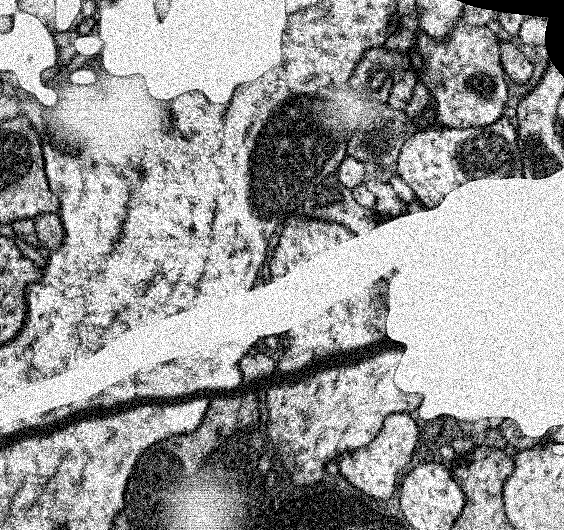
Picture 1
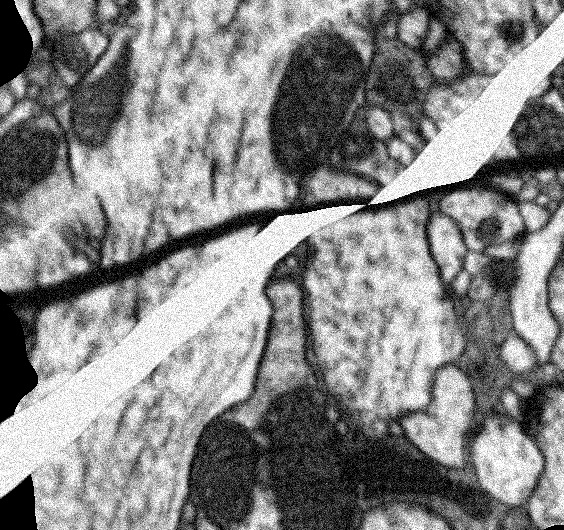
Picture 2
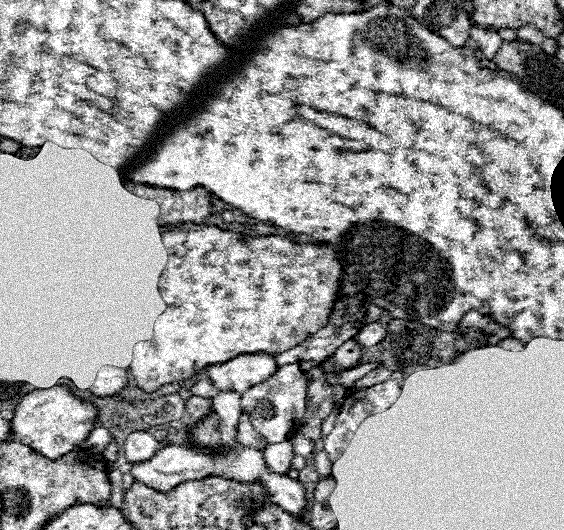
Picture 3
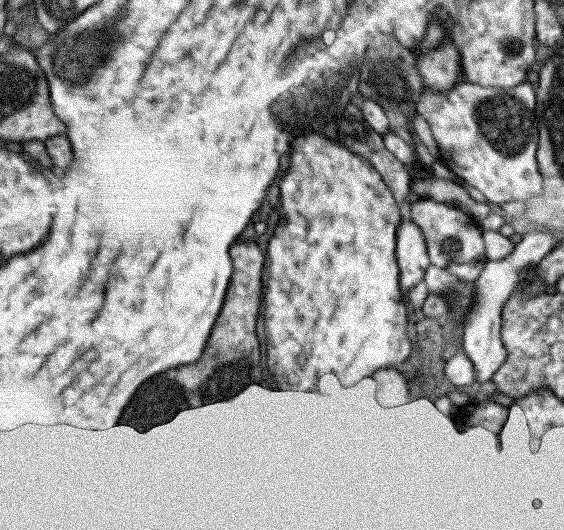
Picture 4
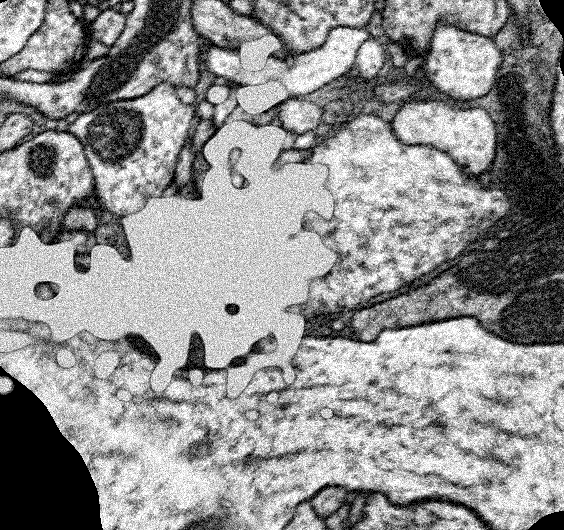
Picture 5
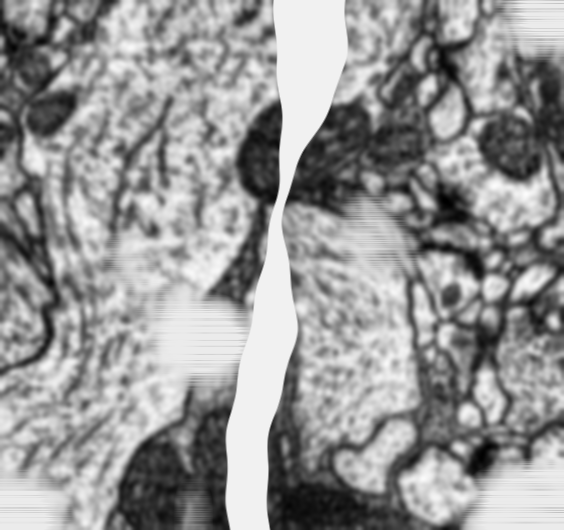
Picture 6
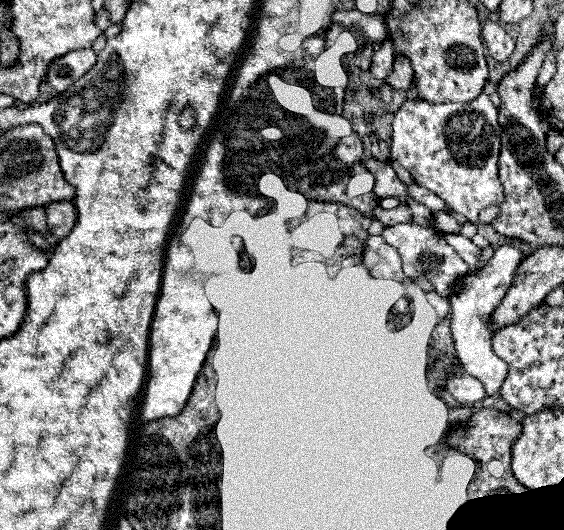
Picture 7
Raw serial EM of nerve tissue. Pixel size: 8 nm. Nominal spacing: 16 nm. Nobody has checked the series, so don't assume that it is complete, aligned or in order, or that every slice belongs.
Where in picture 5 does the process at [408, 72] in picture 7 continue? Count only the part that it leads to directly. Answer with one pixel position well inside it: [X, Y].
[79, 217]

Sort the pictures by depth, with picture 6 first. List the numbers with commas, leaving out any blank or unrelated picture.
6, 3, 4, 2, 1, 5, 7

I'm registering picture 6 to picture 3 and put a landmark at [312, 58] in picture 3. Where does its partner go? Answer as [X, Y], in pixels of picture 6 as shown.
[65, 184]

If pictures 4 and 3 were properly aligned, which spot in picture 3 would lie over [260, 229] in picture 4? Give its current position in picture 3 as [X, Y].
[226, 216]

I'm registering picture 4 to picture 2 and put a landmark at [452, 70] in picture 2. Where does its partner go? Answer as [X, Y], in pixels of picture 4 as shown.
[446, 76]

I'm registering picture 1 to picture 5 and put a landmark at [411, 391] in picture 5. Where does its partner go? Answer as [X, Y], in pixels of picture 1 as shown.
[160, 372]

